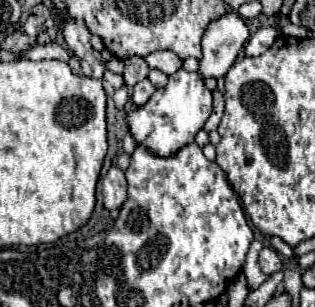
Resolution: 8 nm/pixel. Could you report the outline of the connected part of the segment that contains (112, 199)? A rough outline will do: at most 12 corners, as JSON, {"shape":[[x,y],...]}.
{"shape":[[115,164],[105,176],[105,208],[127,200],[127,180]]}

